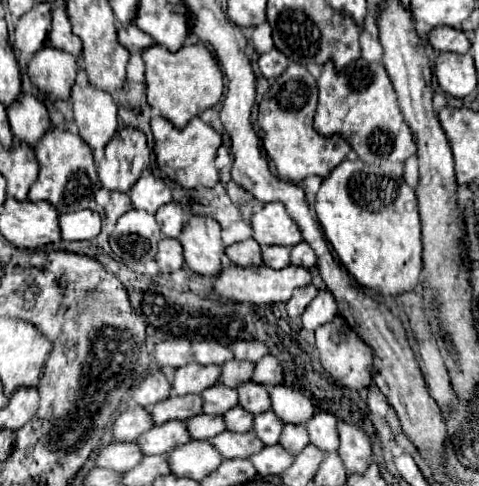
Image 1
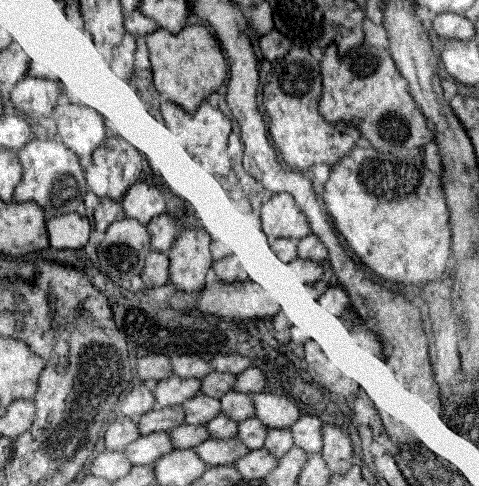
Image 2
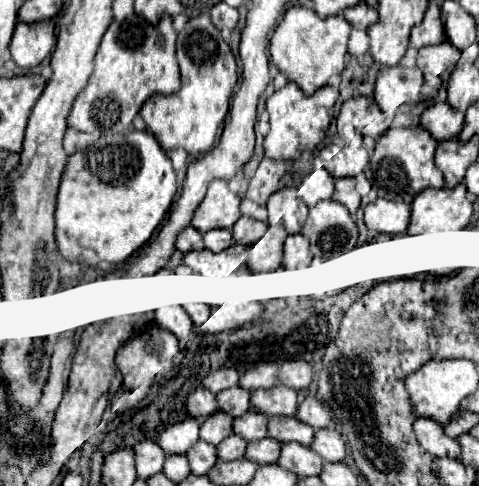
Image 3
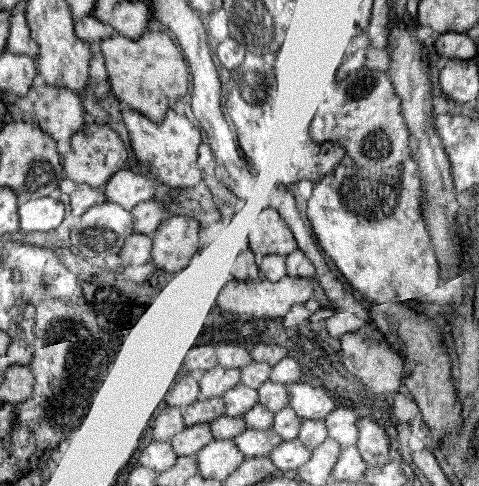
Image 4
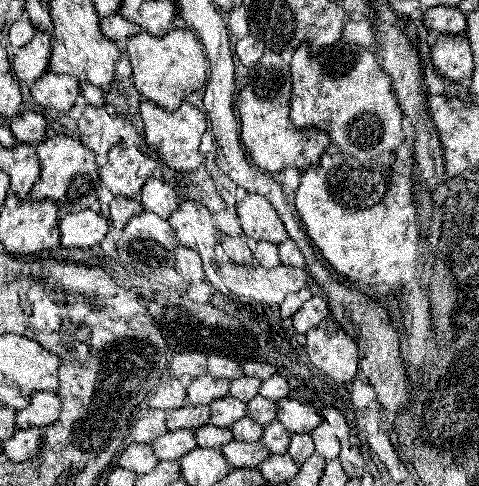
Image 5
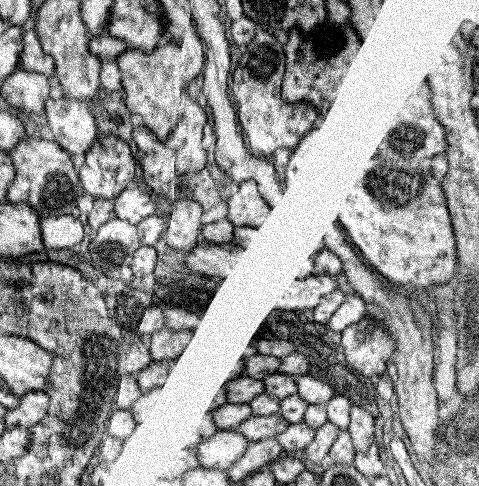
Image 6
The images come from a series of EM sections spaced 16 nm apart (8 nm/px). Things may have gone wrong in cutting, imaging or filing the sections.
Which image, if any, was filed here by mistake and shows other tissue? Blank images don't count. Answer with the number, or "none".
none

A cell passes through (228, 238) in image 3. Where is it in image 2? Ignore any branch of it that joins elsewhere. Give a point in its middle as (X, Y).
(284, 250)

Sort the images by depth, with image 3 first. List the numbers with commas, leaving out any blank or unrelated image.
3, 6, 1, 2, 4, 5

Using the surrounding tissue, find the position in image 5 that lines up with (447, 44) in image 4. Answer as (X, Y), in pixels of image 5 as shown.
(437, 17)

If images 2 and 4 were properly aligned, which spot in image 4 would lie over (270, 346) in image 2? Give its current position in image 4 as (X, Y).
(306, 336)

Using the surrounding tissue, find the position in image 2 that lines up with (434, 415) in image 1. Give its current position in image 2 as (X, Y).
(435, 398)

